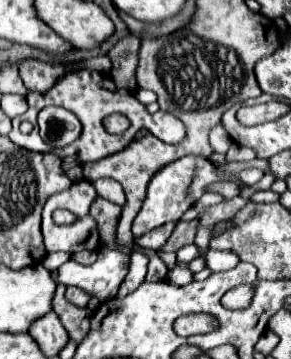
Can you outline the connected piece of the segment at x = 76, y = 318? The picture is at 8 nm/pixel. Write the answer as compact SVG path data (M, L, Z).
M58 290L54 292L54 298L52 298L52 310L58 314L70 340L76 342L76 340L82 340L82 336L86 336L86 328L90 328L92 310L70 304L64 298L64 292L58 292Z

